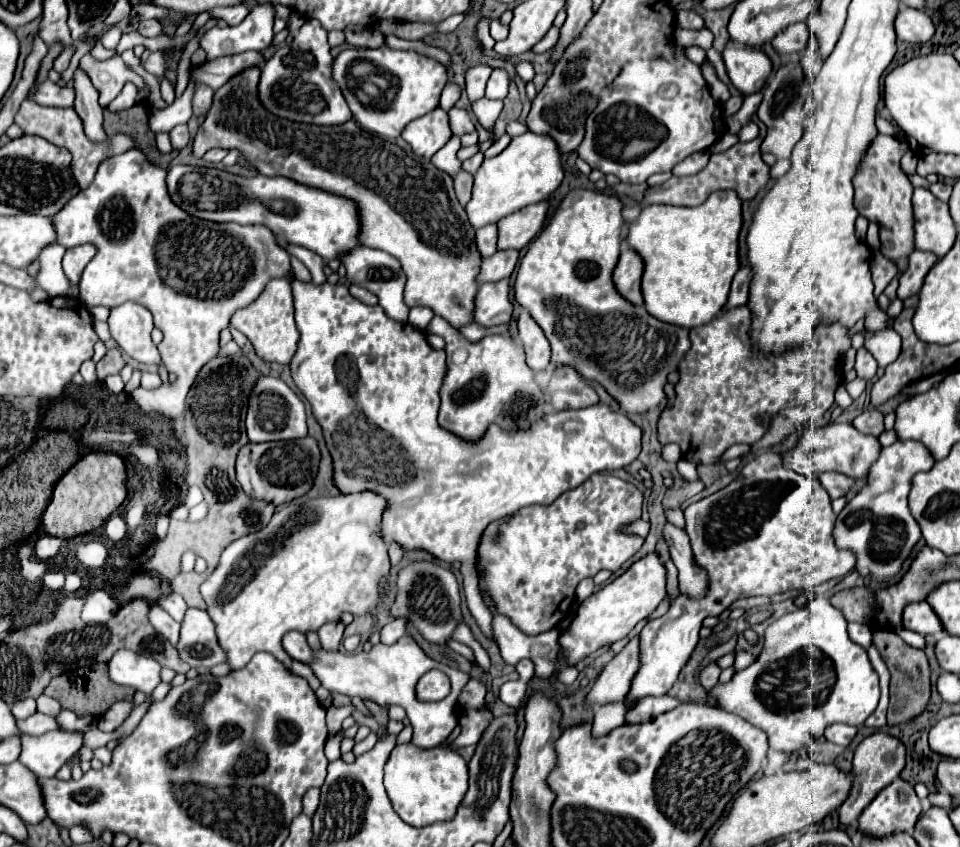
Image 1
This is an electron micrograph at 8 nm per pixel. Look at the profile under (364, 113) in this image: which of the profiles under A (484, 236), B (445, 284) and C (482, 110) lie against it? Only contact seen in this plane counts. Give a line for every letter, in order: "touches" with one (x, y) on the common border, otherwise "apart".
A: apart
B: touches (375, 133)
C: apart

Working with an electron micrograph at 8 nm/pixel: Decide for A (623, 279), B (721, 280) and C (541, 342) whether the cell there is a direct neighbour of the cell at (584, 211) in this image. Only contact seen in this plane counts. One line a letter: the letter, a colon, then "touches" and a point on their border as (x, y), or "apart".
A: touches (616, 290)
B: touches (662, 320)
C: touches (542, 331)

